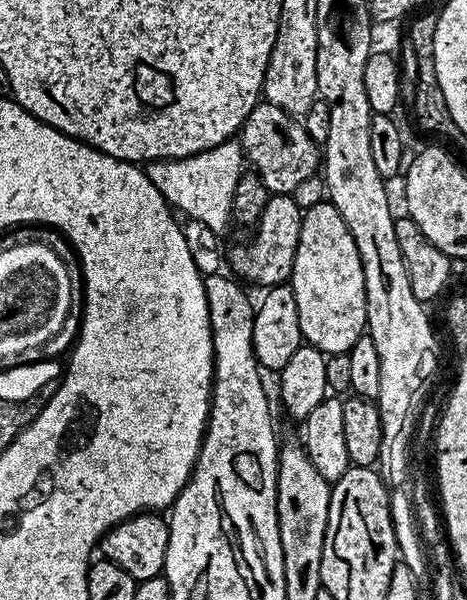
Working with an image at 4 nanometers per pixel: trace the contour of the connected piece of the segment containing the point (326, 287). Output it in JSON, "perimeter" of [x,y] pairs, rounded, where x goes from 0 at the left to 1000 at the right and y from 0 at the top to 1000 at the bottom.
{"perimeter":[[[694,335],[655,347],[649,352],[649,373],[645,375],[645,395],[636,402],[636,422],[627,435],[627,448],[623,450],[623,463],[619,475],[627,482],[627,495],[636,495],[636,528],[645,535],[645,555],[649,557],[651,573],[660,578],[677,578],[681,585],[707,595],[713,592],[739,592],[749,587],[752,577],[764,570],[786,548],[786,497],[782,495],[782,455],[773,448],[773,428],[764,422],[764,408],[756,402],[756,395],[747,388],[747,382],[739,375],[739,368],[730,362],[730,355],[722,355],[722,348],[707,338]]]}

